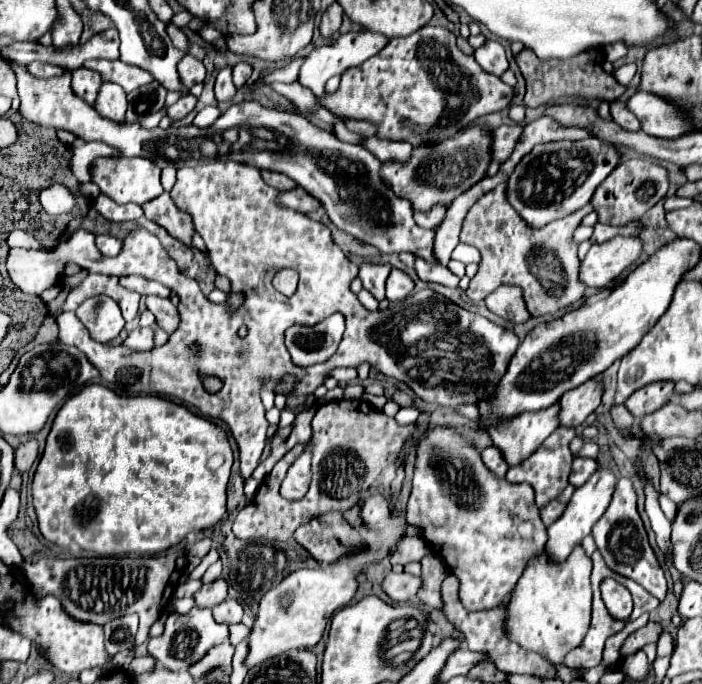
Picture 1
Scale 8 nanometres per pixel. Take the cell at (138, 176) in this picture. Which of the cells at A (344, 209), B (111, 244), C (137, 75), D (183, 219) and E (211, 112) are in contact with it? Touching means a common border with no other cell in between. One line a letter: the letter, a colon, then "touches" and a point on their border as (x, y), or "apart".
A: touches (143, 157)
B: apart
C: apart
D: touches (152, 198)
E: apart

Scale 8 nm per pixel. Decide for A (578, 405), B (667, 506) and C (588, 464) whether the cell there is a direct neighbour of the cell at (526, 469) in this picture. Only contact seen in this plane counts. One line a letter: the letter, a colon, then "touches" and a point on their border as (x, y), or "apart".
A: touches (566, 427)
B: apart
C: touches (570, 470)

